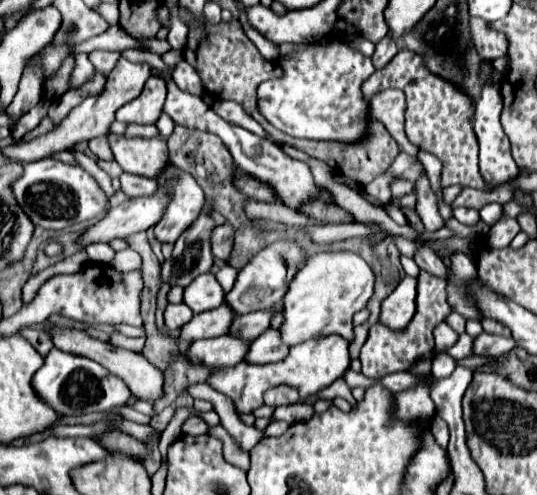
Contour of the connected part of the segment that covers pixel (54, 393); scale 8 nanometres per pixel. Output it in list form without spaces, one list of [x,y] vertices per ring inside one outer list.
[[[52,349],[38,373],[34,375],[32,381],[36,393],[48,401],[56,411],[64,415],[84,415],[84,413],[94,413],[94,411],[108,411],[116,405],[126,405],[130,399],[130,389],[126,383],[108,373],[104,367],[100,367],[96,361],[90,361],[88,357],[64,353],[60,349]]]

